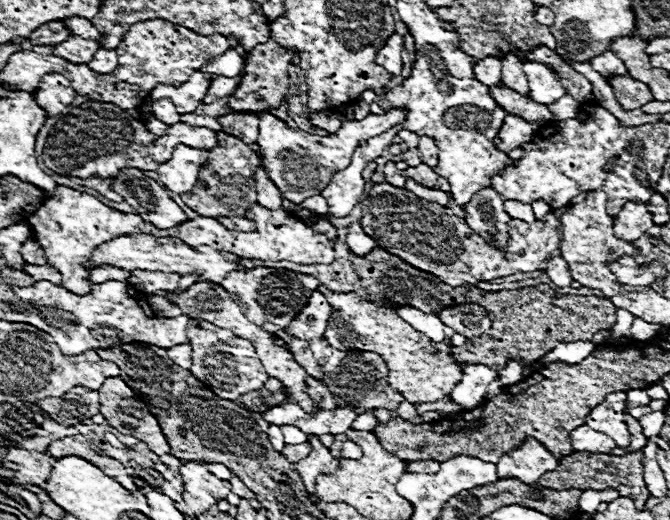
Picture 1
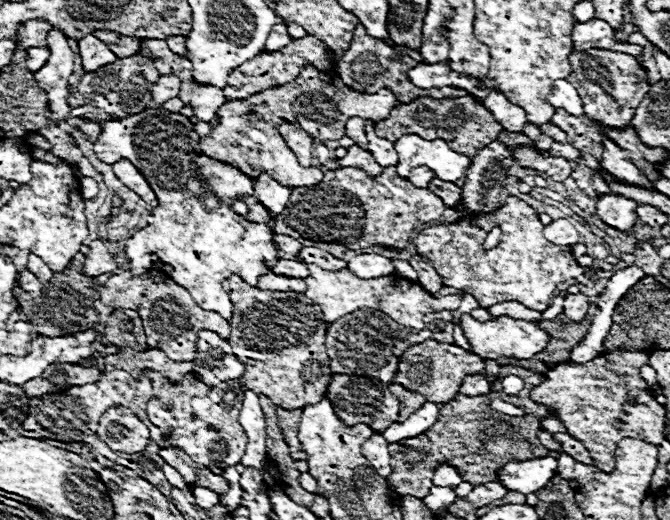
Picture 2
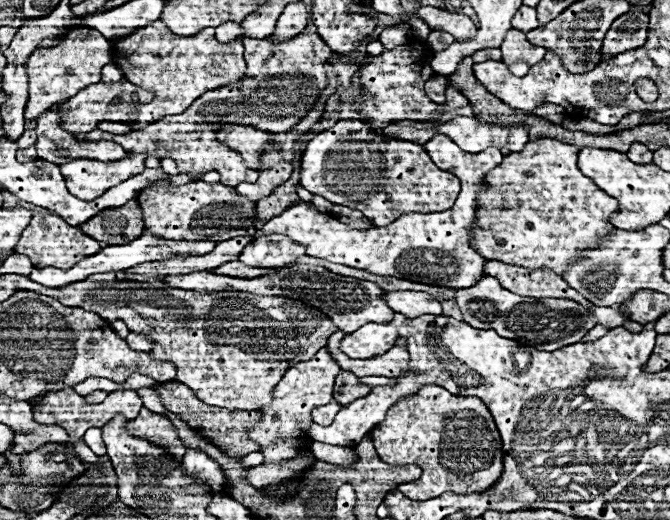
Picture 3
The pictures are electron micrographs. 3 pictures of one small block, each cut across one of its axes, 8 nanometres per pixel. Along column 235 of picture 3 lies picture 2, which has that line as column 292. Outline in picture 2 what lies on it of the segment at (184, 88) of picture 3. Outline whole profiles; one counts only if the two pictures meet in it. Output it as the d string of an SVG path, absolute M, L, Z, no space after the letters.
M310 34L300 40L292 40L288 46L284 46L282 52L280 50L278 52L262 52L256 58L250 58L248 62L240 64L228 76L228 86L224 88L224 96L226 96L226 100L244 100L262 90L284 86L284 84L296 80L304 66L316 66L316 70L332 70L334 68L328 46L324 46L318 38L312 38Z

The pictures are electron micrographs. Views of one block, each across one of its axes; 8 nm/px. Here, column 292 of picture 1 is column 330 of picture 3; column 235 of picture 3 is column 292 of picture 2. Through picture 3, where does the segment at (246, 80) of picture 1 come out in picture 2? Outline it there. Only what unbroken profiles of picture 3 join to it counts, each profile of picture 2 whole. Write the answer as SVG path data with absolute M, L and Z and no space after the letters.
M308 66L300 72L300 76L288 84L288 86L278 86L278 88L270 88L264 90L260 94L256 94L256 104L268 100L268 102L286 102L290 104L296 120L300 122L302 130L306 130L310 136L314 136L316 140L324 142L324 140L340 140L344 136L344 122L352 116L360 116L372 122L384 120L388 118L392 106L396 106L396 96L392 94L392 90L382 88L376 94L360 94L356 90L350 90L338 76L336 72L318 72L316 68Z

